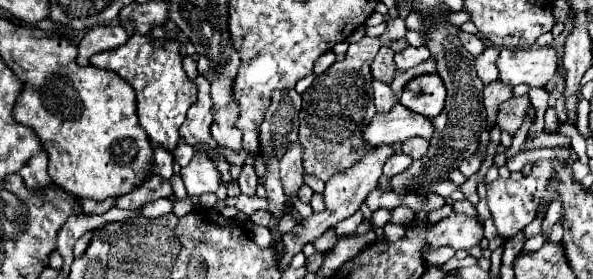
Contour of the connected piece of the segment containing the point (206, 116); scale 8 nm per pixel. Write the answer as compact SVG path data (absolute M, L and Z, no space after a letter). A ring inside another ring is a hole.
M197 76L193 80L197 84L197 102L189 108L187 120L181 126L181 136L187 140L187 144L197 146L197 144L209 144L213 148L213 136L209 132L211 122L213 122L213 100L211 100L211 86L205 76Z

